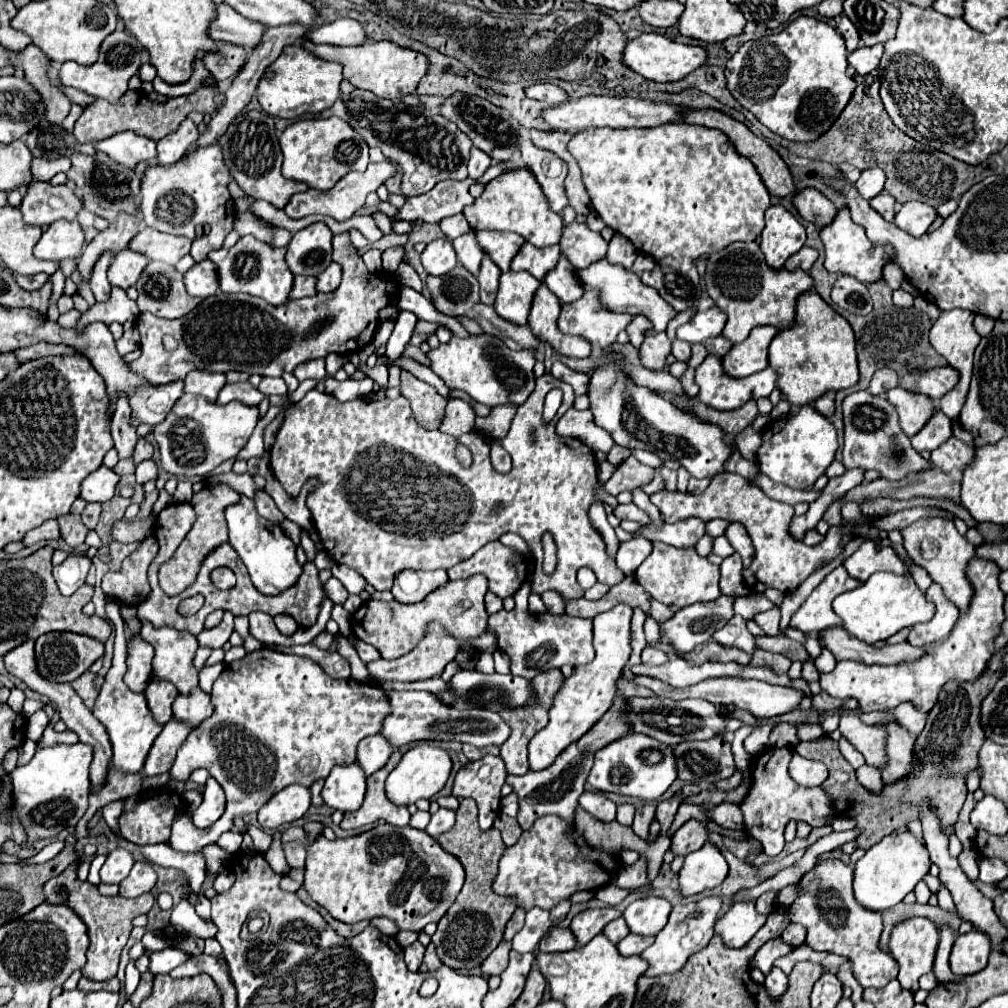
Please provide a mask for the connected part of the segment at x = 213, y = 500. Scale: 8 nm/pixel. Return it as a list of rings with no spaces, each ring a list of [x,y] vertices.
[[[209,483],[205,485],[199,493],[193,495],[191,499],[191,505],[197,513],[197,519],[195,519],[195,525],[191,529],[191,533],[183,539],[183,543],[179,545],[177,549],[177,555],[173,555],[171,561],[167,561],[163,565],[163,569],[159,571],[159,583],[161,583],[161,589],[167,593],[167,595],[177,595],[181,593],[185,587],[189,587],[199,571],[199,563],[219,545],[219,543],[225,543],[227,541],[227,521],[225,521],[225,507],[235,503],[237,499],[237,491],[233,491],[229,485],[219,485],[219,483]]]

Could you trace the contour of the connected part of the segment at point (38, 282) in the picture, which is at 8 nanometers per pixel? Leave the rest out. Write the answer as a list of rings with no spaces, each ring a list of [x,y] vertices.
[[[35,273],[35,275],[31,275],[31,277],[21,277],[21,275],[17,275],[15,279],[17,279],[19,287],[23,287],[23,289],[27,289],[27,291],[35,291],[35,289],[39,289],[39,287],[45,285],[45,281],[49,279],[49,275],[45,275],[45,273]]]

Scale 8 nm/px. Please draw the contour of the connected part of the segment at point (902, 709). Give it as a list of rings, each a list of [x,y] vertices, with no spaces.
[[[911,703],[897,705],[891,713],[895,715],[895,719],[897,719],[905,729],[909,729],[911,735],[919,735],[919,733],[923,731],[923,727],[925,727],[925,717],[927,717],[927,715],[921,713],[921,711],[917,711]]]

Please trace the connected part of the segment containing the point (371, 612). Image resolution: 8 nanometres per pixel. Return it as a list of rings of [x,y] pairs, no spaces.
[[[473,575],[461,581],[449,581],[447,585],[435,589],[423,601],[415,605],[403,603],[383,603],[383,601],[367,601],[357,613],[353,613],[353,633],[357,639],[379,649],[383,659],[399,659],[405,653],[413,651],[413,647],[425,637],[429,623],[439,623],[443,629],[451,631],[455,639],[461,641],[463,651],[475,651],[475,647],[467,645],[469,639],[477,639],[487,631],[487,611],[483,605],[483,597],[487,593],[485,575]]]

